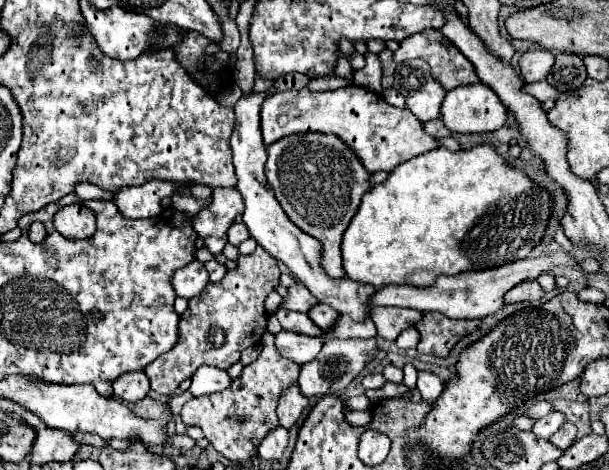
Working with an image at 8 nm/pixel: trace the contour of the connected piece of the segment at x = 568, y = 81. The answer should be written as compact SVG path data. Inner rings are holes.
M558 54L556 56L556 62L552 66L552 74L548 74L548 82L564 92L564 90L570 90L570 88L580 88L586 80L586 70L584 70L584 62L578 54Z

